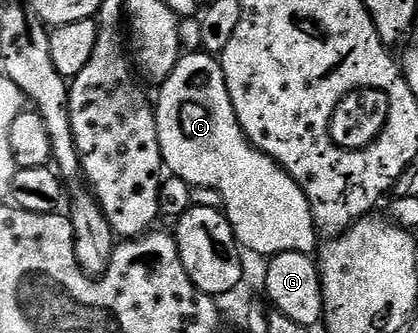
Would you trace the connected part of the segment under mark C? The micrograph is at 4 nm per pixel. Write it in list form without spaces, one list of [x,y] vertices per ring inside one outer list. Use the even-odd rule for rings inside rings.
[[[184,52],[173,71],[158,86],[159,102],[156,100],[153,108],[164,166],[188,185],[212,189],[223,200],[221,208],[227,214],[240,246],[257,251],[268,259],[278,253],[314,254],[317,249],[317,226],[309,199],[272,157],[255,148],[243,134],[241,123],[233,111],[233,99],[229,99],[222,64],[210,53],[194,52]]]

